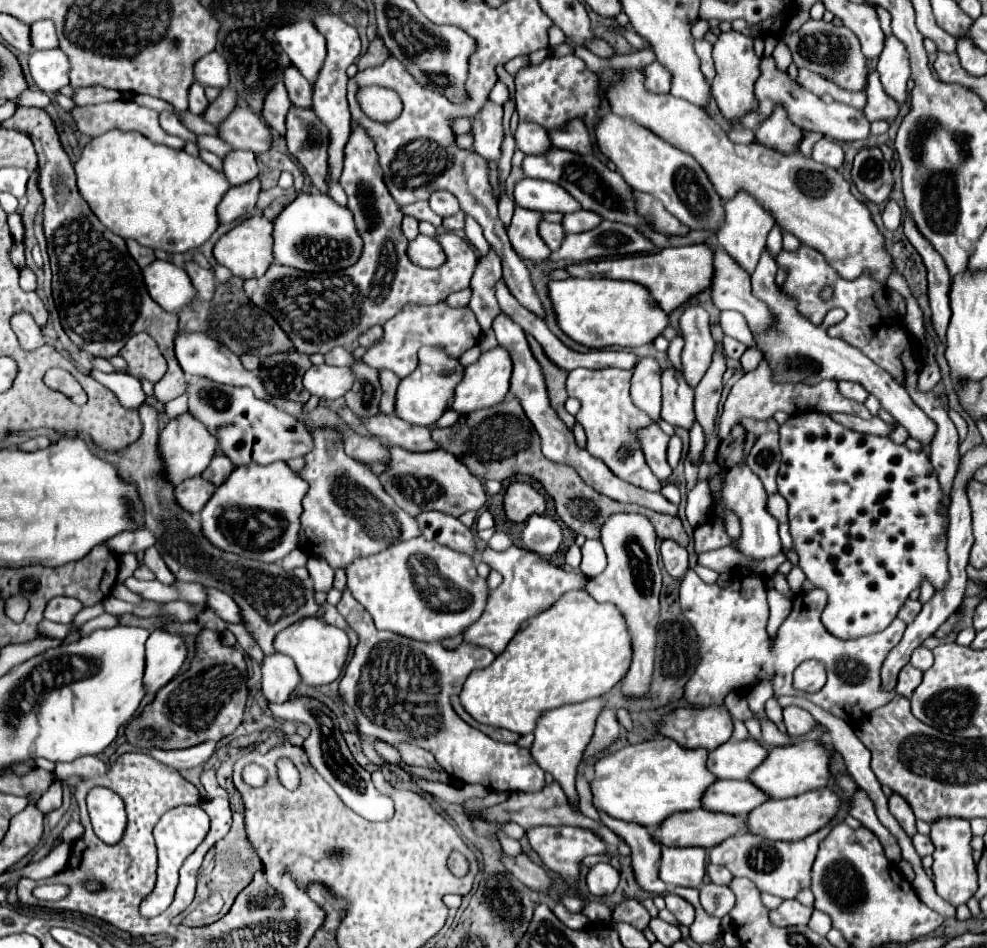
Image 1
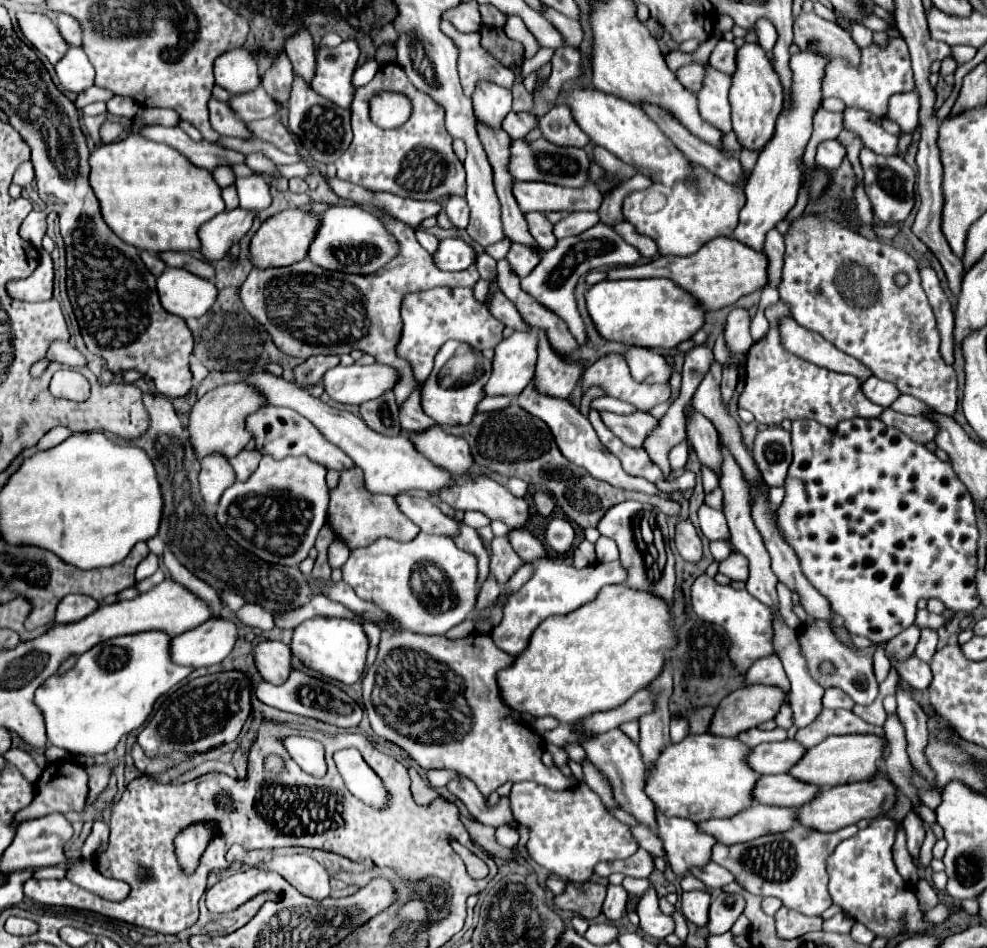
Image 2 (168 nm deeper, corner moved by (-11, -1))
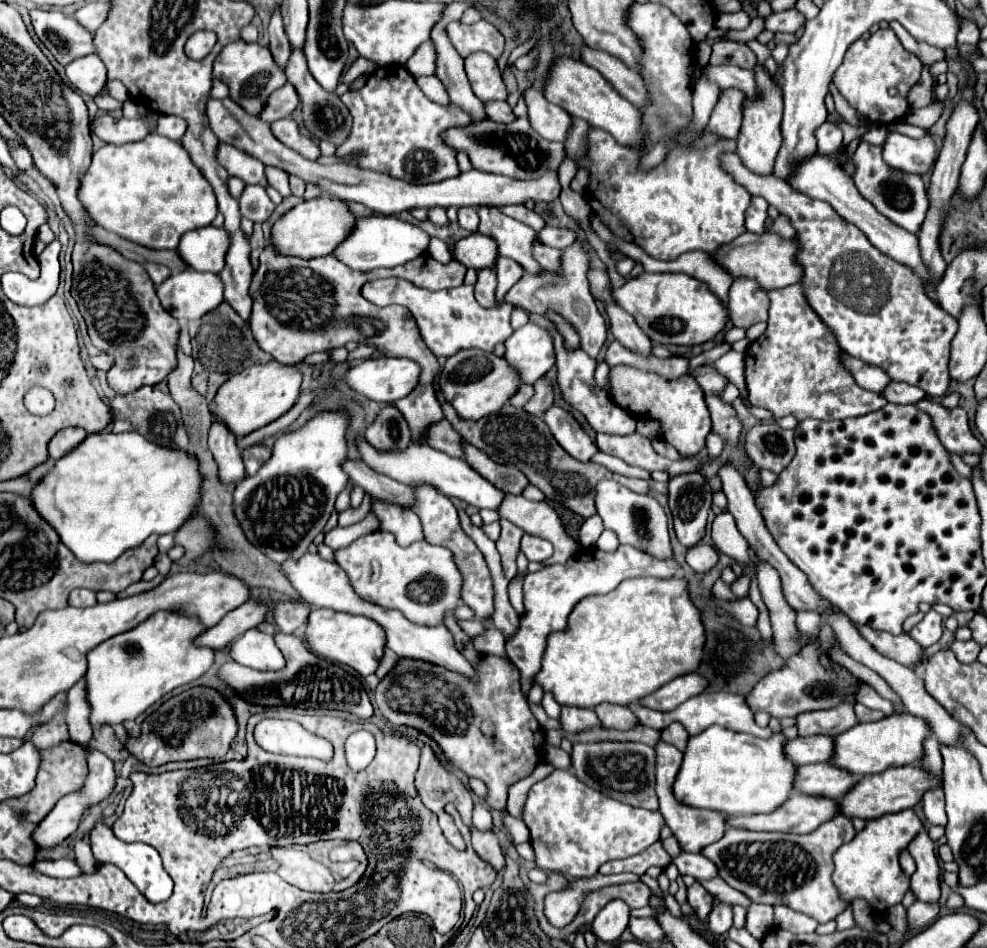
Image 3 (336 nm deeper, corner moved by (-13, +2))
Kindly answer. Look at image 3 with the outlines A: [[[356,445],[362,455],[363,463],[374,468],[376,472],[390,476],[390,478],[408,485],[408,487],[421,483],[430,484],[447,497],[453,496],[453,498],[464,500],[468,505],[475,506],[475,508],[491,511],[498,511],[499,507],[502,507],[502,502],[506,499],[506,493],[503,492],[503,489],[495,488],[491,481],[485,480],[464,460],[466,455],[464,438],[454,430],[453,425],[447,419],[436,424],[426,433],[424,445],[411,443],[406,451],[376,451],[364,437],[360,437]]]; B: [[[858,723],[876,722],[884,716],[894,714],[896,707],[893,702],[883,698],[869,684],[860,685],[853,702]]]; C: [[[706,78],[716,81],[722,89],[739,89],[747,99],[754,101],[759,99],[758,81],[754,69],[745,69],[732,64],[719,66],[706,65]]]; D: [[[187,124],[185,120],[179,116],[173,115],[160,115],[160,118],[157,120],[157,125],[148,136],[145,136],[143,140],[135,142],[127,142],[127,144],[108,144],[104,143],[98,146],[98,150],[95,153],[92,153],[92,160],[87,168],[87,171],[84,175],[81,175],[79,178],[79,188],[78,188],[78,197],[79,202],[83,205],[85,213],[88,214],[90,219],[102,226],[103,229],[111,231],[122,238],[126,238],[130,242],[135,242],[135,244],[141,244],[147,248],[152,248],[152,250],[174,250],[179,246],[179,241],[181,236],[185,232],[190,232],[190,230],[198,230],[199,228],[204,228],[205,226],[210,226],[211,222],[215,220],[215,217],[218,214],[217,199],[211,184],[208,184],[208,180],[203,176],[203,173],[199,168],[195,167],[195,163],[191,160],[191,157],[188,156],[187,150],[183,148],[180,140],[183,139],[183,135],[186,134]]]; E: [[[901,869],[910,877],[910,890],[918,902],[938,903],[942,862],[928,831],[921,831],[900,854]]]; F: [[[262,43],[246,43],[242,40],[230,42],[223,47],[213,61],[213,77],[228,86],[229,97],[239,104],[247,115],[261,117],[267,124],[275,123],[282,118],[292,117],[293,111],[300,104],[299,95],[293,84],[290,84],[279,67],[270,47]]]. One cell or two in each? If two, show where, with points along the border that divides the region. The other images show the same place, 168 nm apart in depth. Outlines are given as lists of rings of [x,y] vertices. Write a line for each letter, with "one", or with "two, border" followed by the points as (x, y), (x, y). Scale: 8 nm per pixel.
A: two, border (424, 445), (430, 445), (455, 458), (463, 459)
B: two, border (854, 702), (863, 703), (871, 709), (878, 709), (884, 715)
C: one
D: two, border (154, 130), (167, 137), (179, 142)
E: two, border (908, 849), (915, 862), (915, 868), (910, 877)
F: two, border (287, 82), (266, 100), (260, 116)

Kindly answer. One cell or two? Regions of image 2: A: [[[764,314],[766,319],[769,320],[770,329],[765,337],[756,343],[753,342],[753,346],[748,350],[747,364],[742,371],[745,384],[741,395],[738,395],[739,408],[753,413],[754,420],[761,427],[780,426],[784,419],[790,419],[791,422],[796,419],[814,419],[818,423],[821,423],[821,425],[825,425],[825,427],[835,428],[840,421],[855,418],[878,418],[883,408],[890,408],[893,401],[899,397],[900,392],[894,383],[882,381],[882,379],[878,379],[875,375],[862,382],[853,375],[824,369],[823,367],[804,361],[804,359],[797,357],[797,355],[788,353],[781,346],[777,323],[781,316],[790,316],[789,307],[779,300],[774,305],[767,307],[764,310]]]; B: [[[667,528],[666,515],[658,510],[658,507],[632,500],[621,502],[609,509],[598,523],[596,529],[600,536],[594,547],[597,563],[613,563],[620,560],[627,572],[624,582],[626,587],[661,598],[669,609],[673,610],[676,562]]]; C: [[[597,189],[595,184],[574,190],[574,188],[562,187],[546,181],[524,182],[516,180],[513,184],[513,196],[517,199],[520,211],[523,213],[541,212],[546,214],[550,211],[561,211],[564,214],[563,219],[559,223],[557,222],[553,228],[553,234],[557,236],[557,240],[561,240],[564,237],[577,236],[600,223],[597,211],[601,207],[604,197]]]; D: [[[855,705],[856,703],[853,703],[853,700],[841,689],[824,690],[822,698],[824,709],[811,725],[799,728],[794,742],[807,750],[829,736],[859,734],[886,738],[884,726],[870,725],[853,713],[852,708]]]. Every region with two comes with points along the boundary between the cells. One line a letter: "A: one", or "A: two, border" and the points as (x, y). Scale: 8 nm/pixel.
A: two, border (862, 382), (860, 385), (862, 392), (872, 402), (875, 402), (882, 408)
B: two, border (600, 535), (608, 536), (615, 543), (620, 559)
C: two, border (596, 212), (594, 210), (575, 210), (564, 214)
D: two, border (824, 709), (845, 708), (851, 710)

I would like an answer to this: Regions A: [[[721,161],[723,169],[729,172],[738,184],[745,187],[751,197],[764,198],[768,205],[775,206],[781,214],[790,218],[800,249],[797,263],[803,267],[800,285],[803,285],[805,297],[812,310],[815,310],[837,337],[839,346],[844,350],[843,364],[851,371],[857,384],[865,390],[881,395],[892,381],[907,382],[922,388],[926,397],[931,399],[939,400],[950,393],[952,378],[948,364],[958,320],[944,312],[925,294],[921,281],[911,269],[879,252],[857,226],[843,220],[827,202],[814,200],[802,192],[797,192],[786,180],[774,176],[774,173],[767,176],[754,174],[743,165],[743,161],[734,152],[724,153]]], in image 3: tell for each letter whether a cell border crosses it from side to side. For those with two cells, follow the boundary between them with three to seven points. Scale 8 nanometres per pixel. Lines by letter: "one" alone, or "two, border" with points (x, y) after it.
A: two, border (844, 353), (862, 359), (867, 363), (877, 365), (892, 380)

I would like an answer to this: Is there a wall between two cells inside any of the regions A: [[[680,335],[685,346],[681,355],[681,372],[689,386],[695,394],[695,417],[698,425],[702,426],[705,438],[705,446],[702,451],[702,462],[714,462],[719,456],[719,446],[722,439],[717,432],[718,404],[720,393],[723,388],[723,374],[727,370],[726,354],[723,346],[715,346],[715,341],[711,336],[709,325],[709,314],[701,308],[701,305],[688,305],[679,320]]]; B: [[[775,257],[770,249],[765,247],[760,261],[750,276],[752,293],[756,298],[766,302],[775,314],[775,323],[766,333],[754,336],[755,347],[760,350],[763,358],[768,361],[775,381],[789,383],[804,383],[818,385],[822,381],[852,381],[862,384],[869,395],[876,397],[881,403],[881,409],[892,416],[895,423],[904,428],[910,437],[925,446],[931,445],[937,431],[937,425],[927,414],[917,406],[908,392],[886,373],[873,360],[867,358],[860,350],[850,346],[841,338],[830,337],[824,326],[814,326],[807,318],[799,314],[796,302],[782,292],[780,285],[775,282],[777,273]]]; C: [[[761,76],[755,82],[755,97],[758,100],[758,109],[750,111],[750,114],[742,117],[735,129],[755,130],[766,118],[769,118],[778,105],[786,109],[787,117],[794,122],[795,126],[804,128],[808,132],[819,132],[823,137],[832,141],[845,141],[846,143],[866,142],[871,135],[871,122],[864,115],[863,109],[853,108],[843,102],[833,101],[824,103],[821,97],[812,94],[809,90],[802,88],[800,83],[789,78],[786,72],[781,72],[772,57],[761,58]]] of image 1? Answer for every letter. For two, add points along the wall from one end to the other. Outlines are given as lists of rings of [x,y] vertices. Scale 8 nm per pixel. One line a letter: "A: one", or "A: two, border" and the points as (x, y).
A: two, border (715, 346), (711, 353), (709, 366), (694, 389)
B: one
C: one

